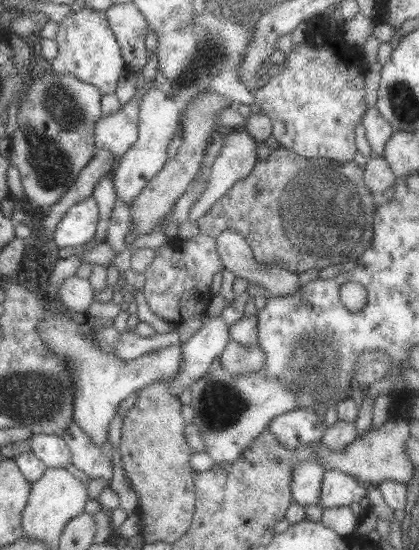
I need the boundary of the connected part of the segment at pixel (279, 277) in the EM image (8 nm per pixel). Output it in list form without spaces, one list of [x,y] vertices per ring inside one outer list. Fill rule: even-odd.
[[[226,230],[218,238],[218,249],[231,272],[248,280],[251,285],[262,286],[270,298],[293,296],[304,287],[298,272],[291,272],[278,265],[260,263],[250,241],[236,230]]]

